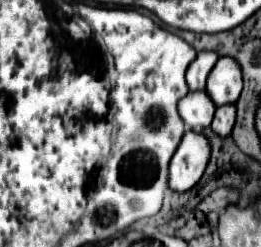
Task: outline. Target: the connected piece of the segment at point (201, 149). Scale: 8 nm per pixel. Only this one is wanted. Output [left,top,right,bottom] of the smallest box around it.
[169,130,211,192]

